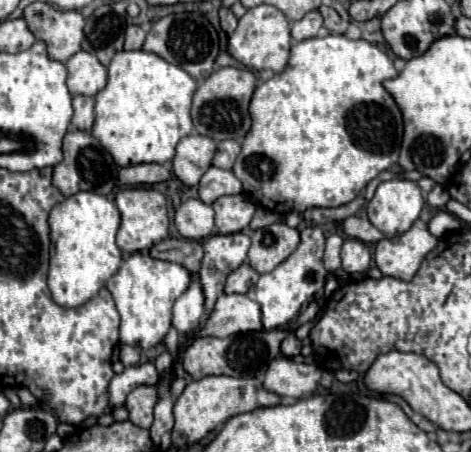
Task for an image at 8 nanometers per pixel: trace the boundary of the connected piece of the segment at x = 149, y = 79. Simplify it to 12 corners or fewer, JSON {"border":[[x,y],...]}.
{"border":[[120,51],[92,137],[116,165],[166,163],[192,133],[196,81]]}

